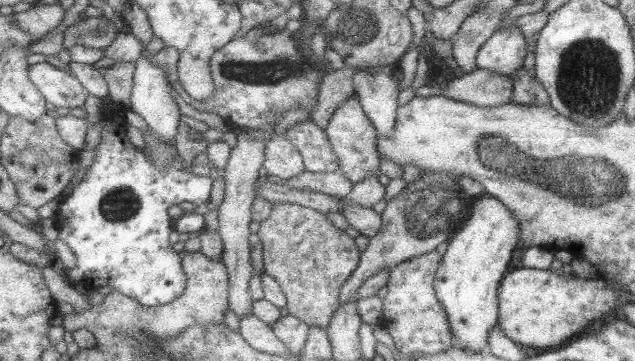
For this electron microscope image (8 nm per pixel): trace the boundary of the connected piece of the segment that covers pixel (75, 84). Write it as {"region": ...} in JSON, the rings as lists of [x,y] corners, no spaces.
{"region":[[[48,62],[32,65],[32,80],[57,107],[85,108],[92,94],[73,73],[59,69]]]}

